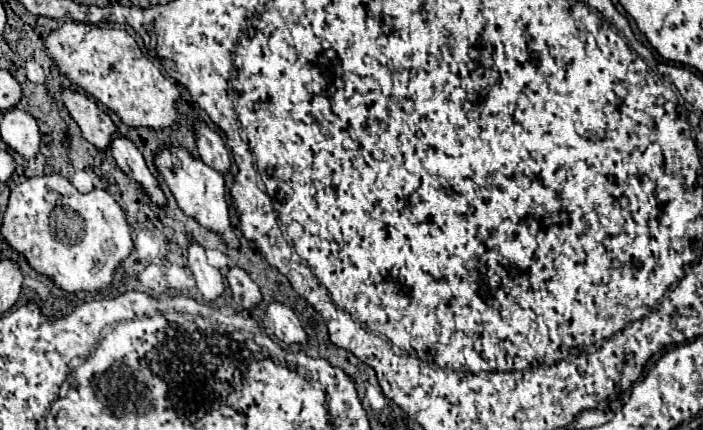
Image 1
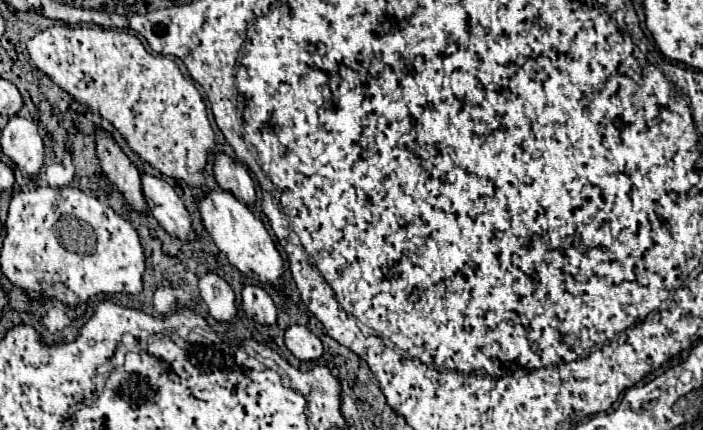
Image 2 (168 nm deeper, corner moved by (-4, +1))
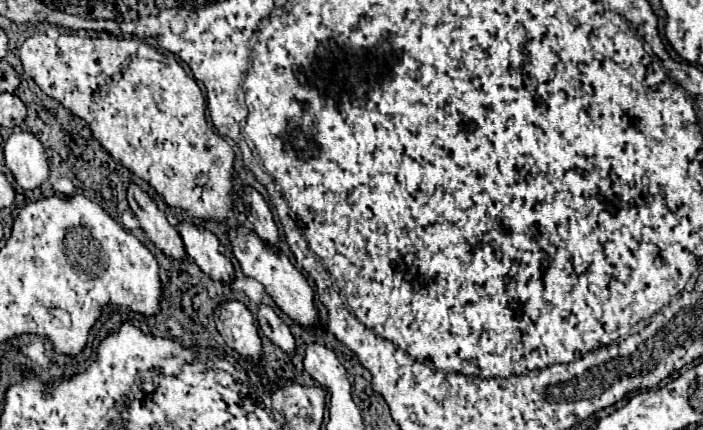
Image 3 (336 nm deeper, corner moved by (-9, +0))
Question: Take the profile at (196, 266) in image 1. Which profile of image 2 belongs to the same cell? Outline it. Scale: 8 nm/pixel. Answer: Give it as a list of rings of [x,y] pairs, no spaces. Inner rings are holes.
[[[207,271],[199,279],[199,291],[201,291],[201,299],[205,301],[209,313],[217,321],[235,319],[235,293],[225,279],[221,279],[213,271]]]

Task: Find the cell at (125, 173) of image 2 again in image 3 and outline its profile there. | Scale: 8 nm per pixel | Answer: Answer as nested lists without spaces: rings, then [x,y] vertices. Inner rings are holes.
[[[130,184],[128,188],[128,202],[134,210],[142,230],[150,238],[150,242],[162,250],[172,260],[188,260],[184,242],[174,226],[168,224],[166,216],[158,210],[154,200],[148,196],[148,192],[140,190],[136,184]]]

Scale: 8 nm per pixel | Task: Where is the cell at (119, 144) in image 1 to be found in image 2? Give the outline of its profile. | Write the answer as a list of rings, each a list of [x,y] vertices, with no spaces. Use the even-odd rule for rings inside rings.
[[[141,173],[141,189],[143,189],[145,203],[149,207],[149,213],[159,221],[159,225],[169,235],[179,239],[195,237],[187,209],[167,181],[149,173]]]

